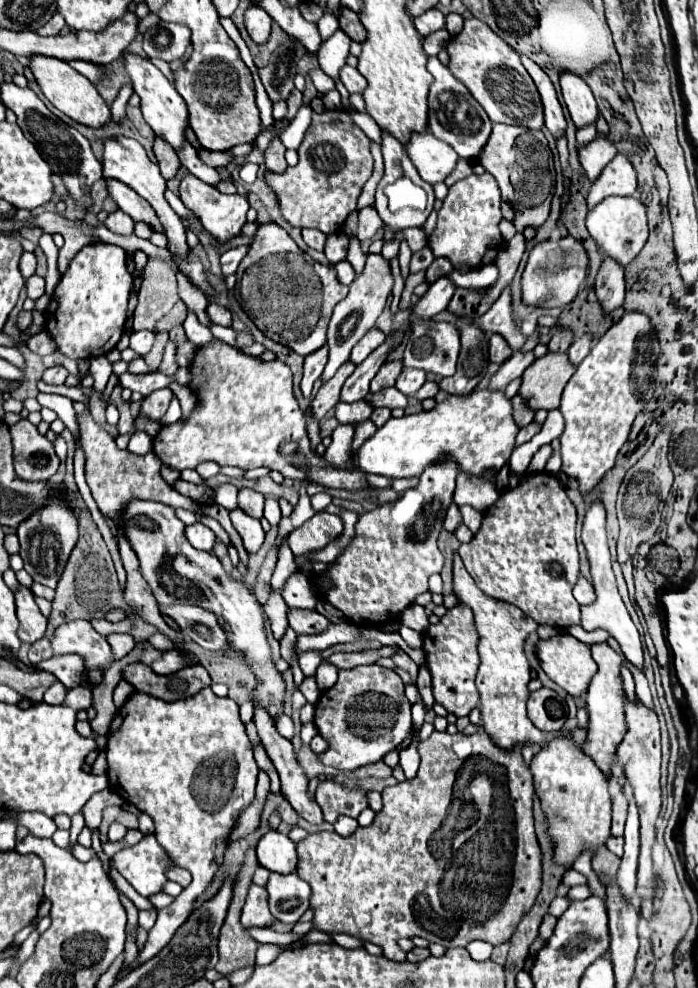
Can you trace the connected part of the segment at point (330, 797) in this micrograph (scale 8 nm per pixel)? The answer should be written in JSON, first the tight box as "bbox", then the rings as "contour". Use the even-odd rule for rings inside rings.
{"bbox":[316,780,368,824],"contour":[[[332,780],[320,782],[320,786],[316,790],[316,802],[320,804],[320,808],[324,812],[324,820],[328,820],[330,824],[340,814],[358,818],[358,814],[368,806],[364,792],[346,790],[340,784],[334,784]]]}

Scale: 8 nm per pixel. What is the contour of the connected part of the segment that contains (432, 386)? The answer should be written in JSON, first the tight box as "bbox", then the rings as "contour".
{"bbox":[416,382,440,400],"contour":[[[426,382],[426,384],[422,386],[422,390],[418,390],[418,392],[416,392],[416,398],[418,398],[418,400],[434,398],[438,392],[440,392],[440,386],[438,386],[438,382]]]}

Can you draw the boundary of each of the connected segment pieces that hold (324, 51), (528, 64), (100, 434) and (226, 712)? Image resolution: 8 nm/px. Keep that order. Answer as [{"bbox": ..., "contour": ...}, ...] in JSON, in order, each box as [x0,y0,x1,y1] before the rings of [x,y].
[{"bbox":[318,30,356,112],"contour":[[[336,30],[318,50],[318,64],[320,68],[330,76],[334,78],[336,89],[341,95],[341,100],[346,110],[352,110],[356,112],[356,109],[349,103],[350,93],[346,90],[345,86],[340,81],[340,68],[346,64],[346,58],[348,58],[348,52],[350,50],[350,38],[342,32],[342,30]]]},{"bbox":[520,54,566,138],"contour":[[[520,54],[520,60],[522,60],[524,68],[532,76],[532,80],[534,80],[538,92],[540,92],[540,98],[542,98],[542,104],[544,104],[544,124],[554,134],[554,138],[558,138],[566,128],[566,120],[564,120],[564,114],[562,114],[562,106],[556,98],[556,90],[550,82],[548,74],[536,62],[532,62],[524,54]]]},{"bbox":[78,414,198,522],"contour":[[[90,414],[78,416],[78,426],[82,434],[82,448],[86,454],[86,482],[92,490],[92,498],[96,500],[98,508],[102,514],[110,516],[114,522],[118,522],[118,514],[124,510],[126,502],[132,498],[144,498],[144,500],[154,500],[166,506],[180,506],[186,510],[196,510],[198,502],[190,500],[182,494],[178,494],[162,476],[160,476],[160,466],[158,458],[154,458],[154,452],[148,452],[146,456],[136,456],[128,450],[120,450],[114,442],[114,438],[98,426]]]},{"bbox":[108,688,258,964],"contour":[[[210,688],[200,690],[192,698],[178,702],[164,702],[150,694],[134,692],[130,700],[118,710],[108,732],[108,780],[110,790],[120,794],[126,802],[134,804],[152,816],[156,824],[156,838],[166,848],[176,866],[186,868],[192,874],[192,884],[182,890],[174,902],[158,910],[158,920],[148,932],[148,942],[138,954],[138,964],[156,956],[176,934],[176,930],[194,912],[194,902],[212,884],[216,872],[224,862],[224,852],[228,850],[230,836],[240,814],[252,804],[256,790],[258,766],[252,754],[252,744],[246,736],[246,728],[238,714],[238,704],[230,698],[216,696]]]}]

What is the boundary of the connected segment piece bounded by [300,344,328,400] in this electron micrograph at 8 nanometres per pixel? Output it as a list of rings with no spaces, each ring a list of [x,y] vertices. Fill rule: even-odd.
[[[326,344],[306,356],[306,362],[304,362],[304,378],[302,378],[302,384],[300,384],[302,394],[304,394],[306,400],[310,400],[312,384],[322,374],[322,370],[326,366],[326,360],[328,360],[328,346]]]

